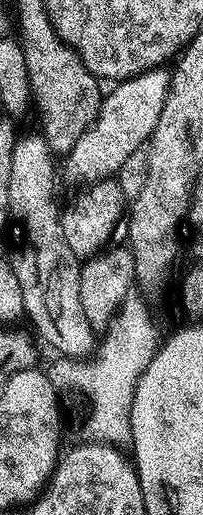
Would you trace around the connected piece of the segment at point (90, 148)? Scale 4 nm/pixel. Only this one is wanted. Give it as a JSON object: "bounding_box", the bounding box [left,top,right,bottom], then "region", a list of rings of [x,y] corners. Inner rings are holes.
{"bounding_box":[66,67,170,184],"region":[[[162,67],[116,83],[112,91],[104,95],[94,124],[81,134],[80,140],[66,155],[68,176],[85,184],[114,177],[125,164],[126,157],[148,143],[161,116],[170,84],[170,71]]]}

